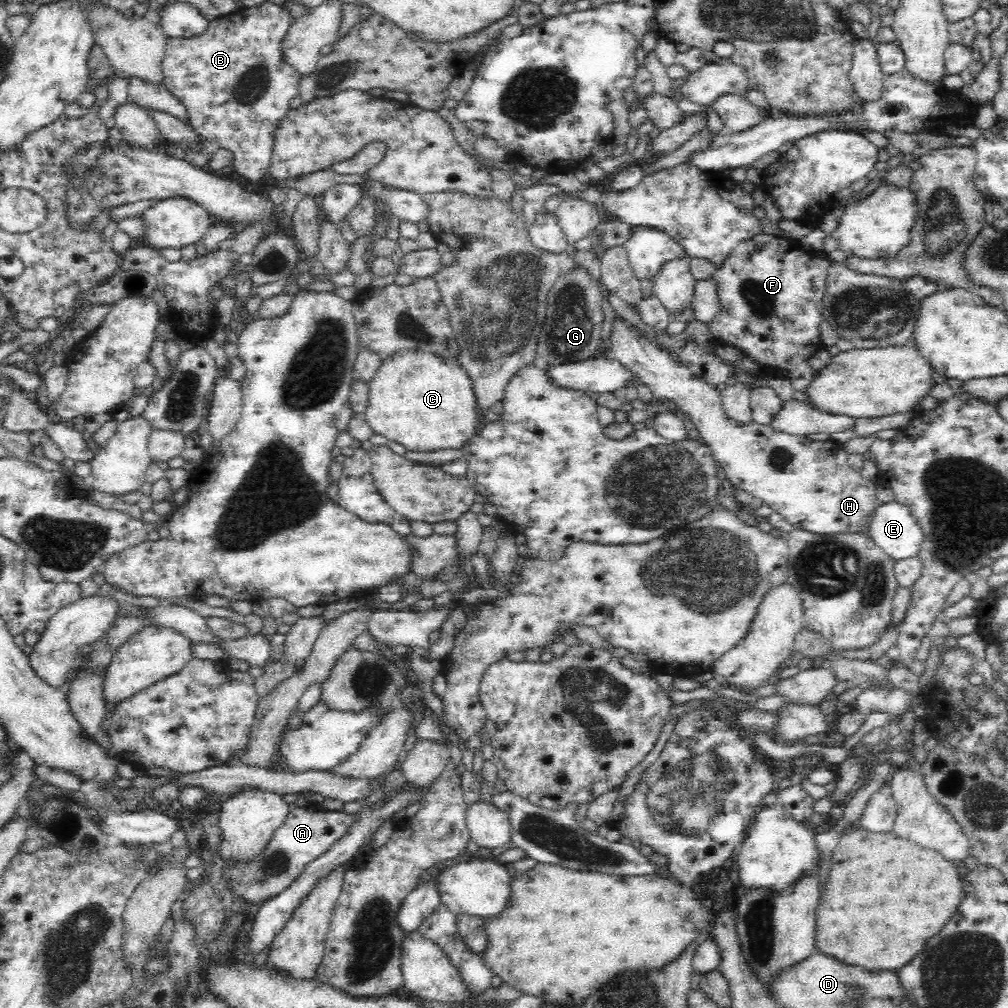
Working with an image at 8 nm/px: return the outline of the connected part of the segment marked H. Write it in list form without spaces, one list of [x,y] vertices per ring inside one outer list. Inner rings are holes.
[[[614,322],[609,342],[612,347],[611,357],[628,367],[628,370],[638,377],[639,382],[649,386],[653,396],[669,400],[671,409],[696,425],[702,442],[709,447],[723,476],[728,477],[732,486],[762,499],[764,505],[775,510],[794,529],[807,530],[814,534],[860,533],[872,512],[881,505],[876,497],[876,489],[880,483],[866,479],[850,468],[847,461],[849,454],[842,450],[841,443],[831,438],[812,441],[805,436],[778,433],[767,424],[742,424],[730,418],[724,410],[719,386],[708,384],[697,377],[686,365],[680,364],[680,360],[676,362],[676,358],[668,351],[652,346],[644,335],[632,333],[629,324]]]

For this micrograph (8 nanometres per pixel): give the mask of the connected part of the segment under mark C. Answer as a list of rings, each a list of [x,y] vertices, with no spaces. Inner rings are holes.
[[[402,351],[378,368],[371,378],[369,386],[369,403],[362,414],[375,434],[385,436],[387,440],[402,444],[406,450],[414,452],[434,452],[434,450],[460,450],[478,434],[483,418],[477,408],[473,382],[458,363],[448,362],[430,351]]]

